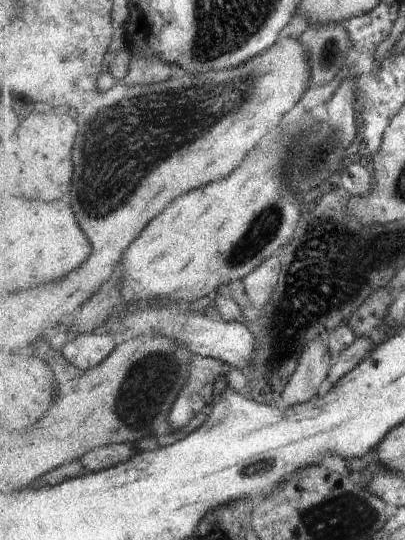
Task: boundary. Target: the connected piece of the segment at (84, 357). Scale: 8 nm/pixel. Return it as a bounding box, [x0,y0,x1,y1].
[62,330,116,370]

